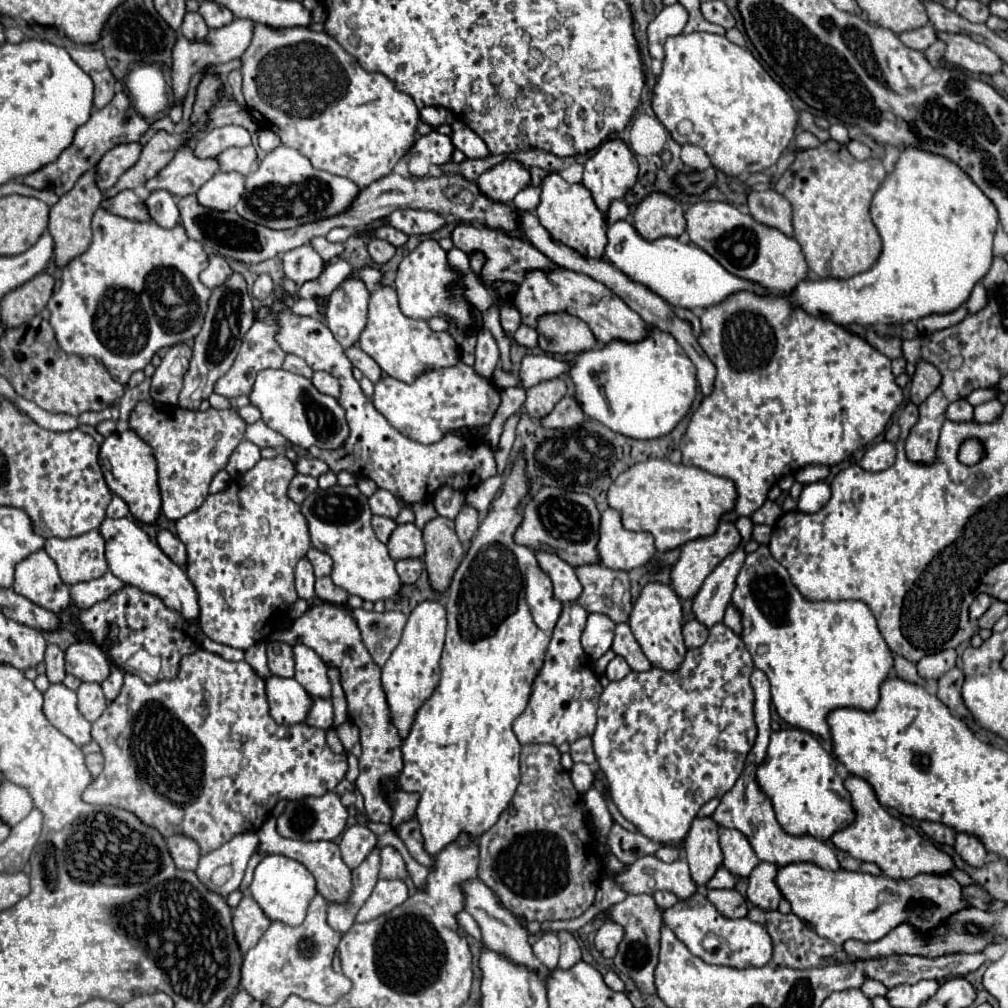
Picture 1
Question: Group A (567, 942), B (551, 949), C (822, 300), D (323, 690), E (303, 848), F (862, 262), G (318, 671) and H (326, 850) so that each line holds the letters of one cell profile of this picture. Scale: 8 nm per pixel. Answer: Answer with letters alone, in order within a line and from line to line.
A
B
C
D G
E H
F

